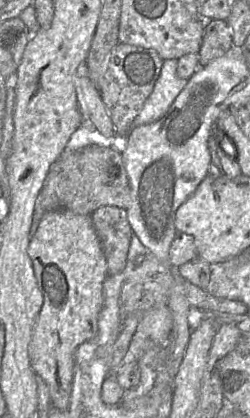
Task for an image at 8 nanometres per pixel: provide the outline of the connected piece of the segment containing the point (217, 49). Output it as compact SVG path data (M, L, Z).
M205 20L202 42L197 53L200 66L223 56L233 46L232 31L226 20Z

